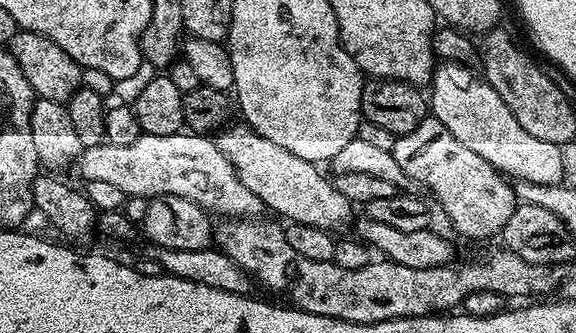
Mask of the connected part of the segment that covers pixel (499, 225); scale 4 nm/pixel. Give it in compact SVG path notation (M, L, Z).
M430 115L423 117L413 131L395 138L391 154L412 183L435 196L436 203L461 236L483 241L502 234L517 204L514 186L498 169L485 163L481 155L469 151L465 143L457 143L445 123Z

